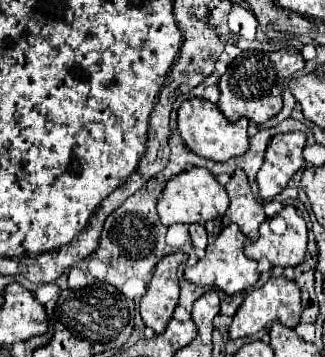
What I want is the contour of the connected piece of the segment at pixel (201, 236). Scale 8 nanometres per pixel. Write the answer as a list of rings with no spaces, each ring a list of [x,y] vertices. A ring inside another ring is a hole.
[[[191,224],[189,226],[189,234],[191,234],[191,240],[193,240],[193,246],[195,248],[207,248],[207,232],[203,228],[203,224]]]

